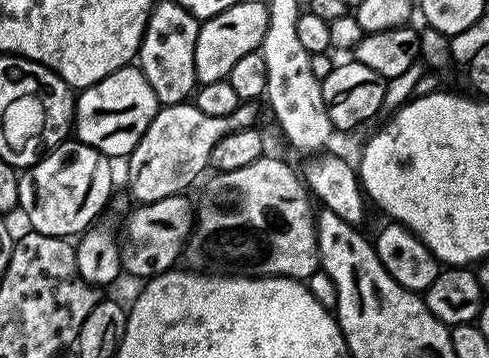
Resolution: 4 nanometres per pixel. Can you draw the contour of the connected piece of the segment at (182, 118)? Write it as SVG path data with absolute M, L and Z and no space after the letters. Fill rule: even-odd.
M191 102L160 107L153 122L149 122L149 130L145 130L141 142L137 142L125 160L127 188L135 202L148 204L186 193L186 188L204 175L203 167L206 169L210 165L213 146L217 146L225 134L245 130L256 123L255 107L251 102L240 103L239 108L233 110L233 114L225 114L225 118L201 114L201 110L197 110Z

